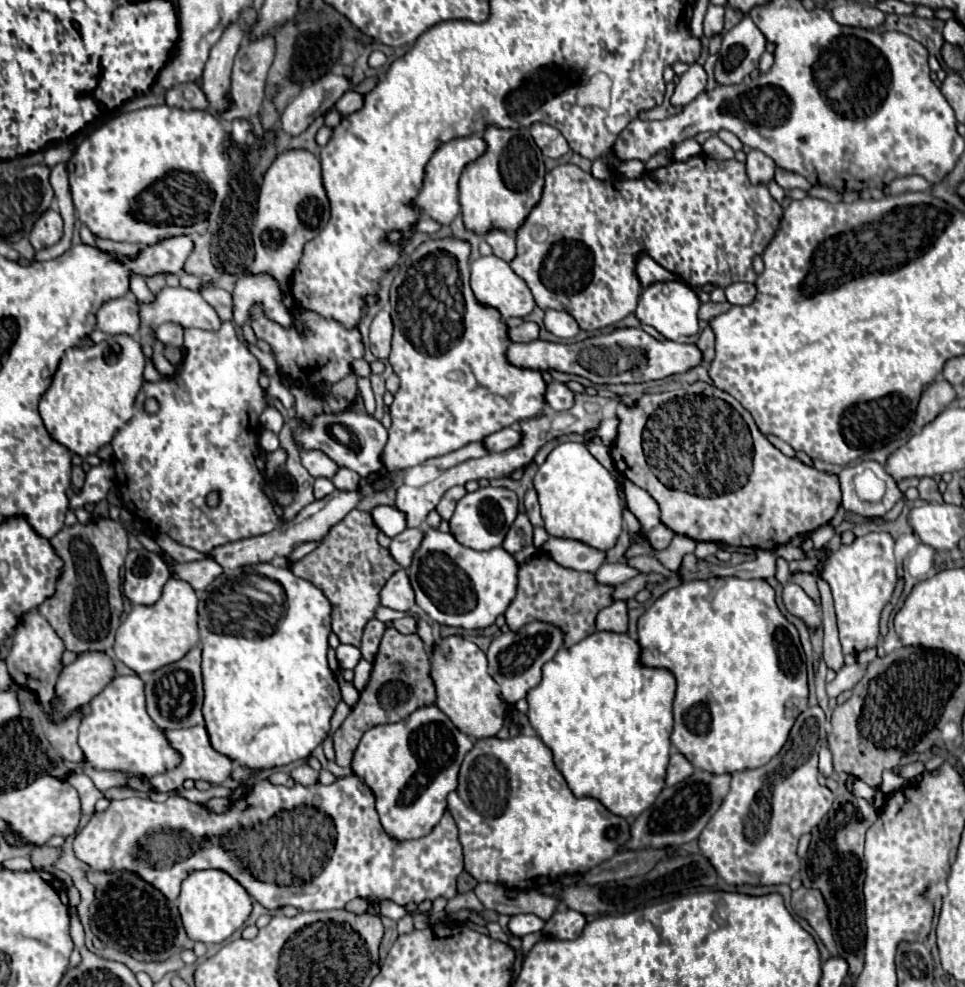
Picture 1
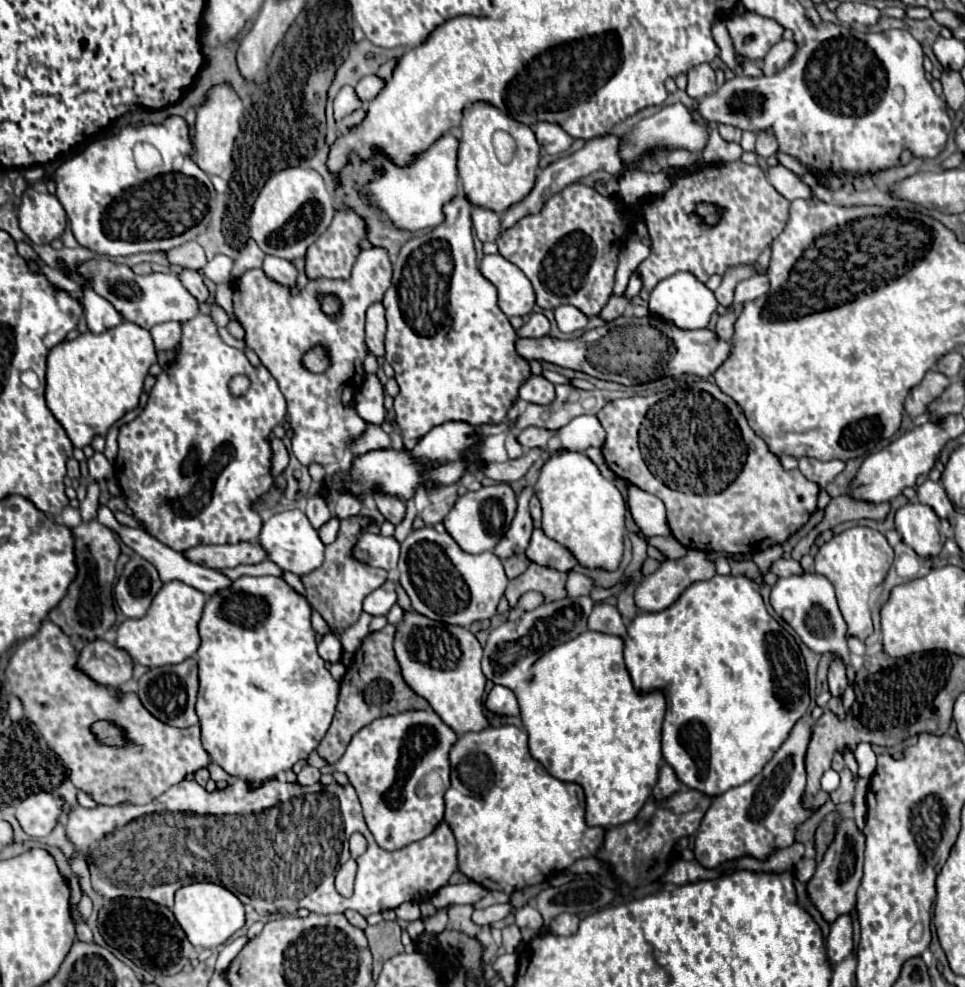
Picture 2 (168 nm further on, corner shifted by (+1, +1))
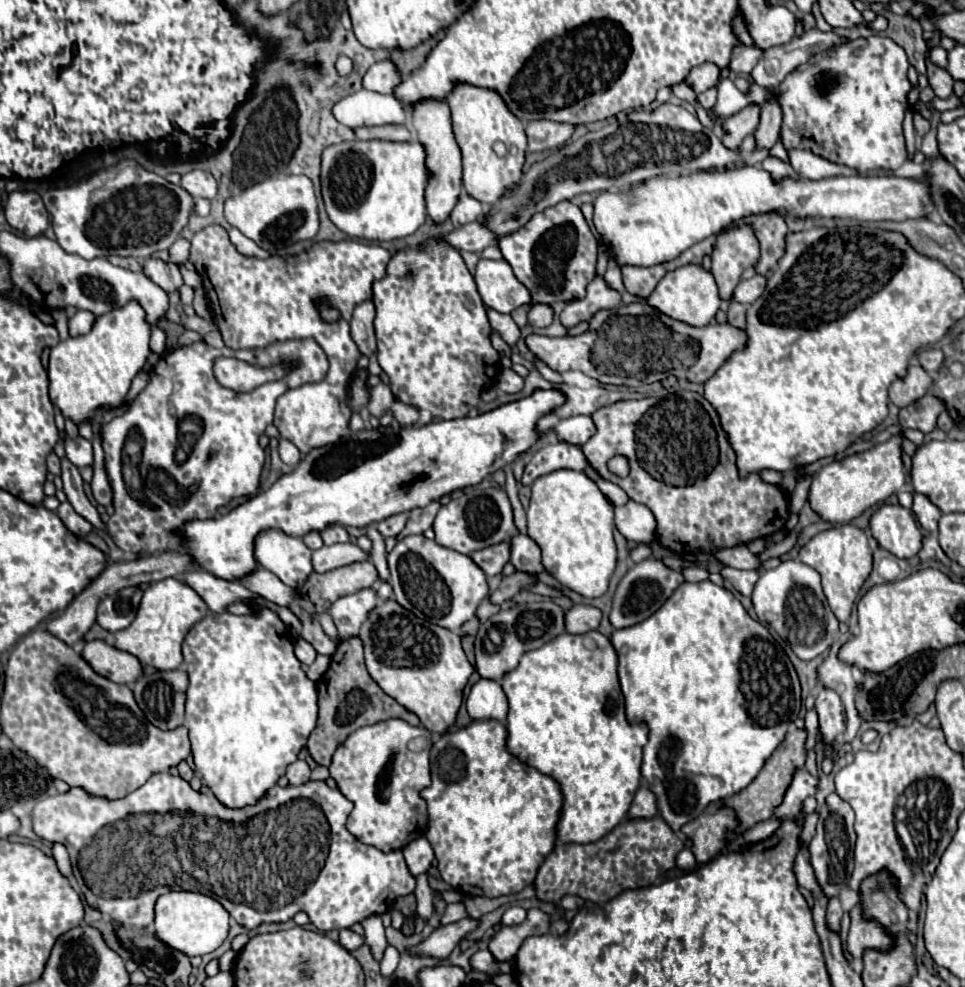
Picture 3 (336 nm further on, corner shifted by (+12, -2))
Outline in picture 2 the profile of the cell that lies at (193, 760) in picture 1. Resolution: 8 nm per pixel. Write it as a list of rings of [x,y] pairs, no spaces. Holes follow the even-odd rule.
[[[43,620],[39,632],[31,638],[25,638],[23,642],[17,644],[17,650],[13,652],[5,676],[11,684],[13,694],[17,694],[23,702],[25,716],[39,728],[43,738],[47,740],[49,748],[65,762],[65,766],[73,772],[71,780],[77,788],[87,792],[95,802],[99,804],[147,804],[153,798],[161,796],[165,790],[169,790],[173,784],[185,780],[189,774],[195,774],[201,768],[207,768],[211,758],[205,752],[201,744],[201,734],[199,726],[189,726],[189,728],[175,728],[169,724],[159,722],[155,716],[151,716],[139,698],[133,692],[125,692],[123,700],[117,700],[117,694],[121,690],[109,690],[105,686],[95,684],[89,680],[83,672],[75,670],[75,650],[69,642],[69,636],[63,634],[59,626],[55,626],[49,620]],[[95,720],[113,720],[119,726],[127,730],[129,746],[123,748],[107,748],[101,746],[93,734],[91,734],[91,724]]]

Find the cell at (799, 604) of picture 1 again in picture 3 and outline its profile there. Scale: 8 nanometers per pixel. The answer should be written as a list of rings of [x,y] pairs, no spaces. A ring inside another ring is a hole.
[[[798,559],[782,561],[778,567],[760,573],[752,591],[752,605],[760,623],[768,623],[804,661],[822,655],[832,645],[832,635],[838,631],[838,619],[822,593],[818,571]]]

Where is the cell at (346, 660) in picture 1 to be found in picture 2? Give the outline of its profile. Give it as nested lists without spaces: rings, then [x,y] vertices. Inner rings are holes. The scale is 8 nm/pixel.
[[[325,634],[323,640],[319,642],[319,656],[329,662],[329,664],[337,664],[341,660],[343,654],[343,644],[335,634]]]

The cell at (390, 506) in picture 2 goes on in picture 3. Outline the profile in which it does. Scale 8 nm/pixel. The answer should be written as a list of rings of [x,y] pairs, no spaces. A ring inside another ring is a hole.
[[[398,513],[394,517],[388,517],[386,521],[378,523],[378,531],[384,535],[384,537],[396,537],[404,525],[406,525],[406,519],[408,519],[408,513]]]

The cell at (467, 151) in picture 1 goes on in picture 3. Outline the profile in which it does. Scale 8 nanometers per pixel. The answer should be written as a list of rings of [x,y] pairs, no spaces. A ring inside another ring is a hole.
[[[344,141],[322,153],[322,199],[330,221],[350,237],[392,241],[412,235],[426,221],[426,153],[418,141]]]

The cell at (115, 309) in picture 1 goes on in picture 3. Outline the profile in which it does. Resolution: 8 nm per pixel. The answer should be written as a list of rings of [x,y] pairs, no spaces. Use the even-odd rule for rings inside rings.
[[[78,311],[70,321],[68,321],[68,331],[70,331],[70,337],[78,337],[82,333],[88,333],[94,325],[94,315],[90,311]]]

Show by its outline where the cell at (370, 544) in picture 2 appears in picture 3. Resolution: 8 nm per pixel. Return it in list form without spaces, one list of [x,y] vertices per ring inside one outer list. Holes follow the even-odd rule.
[[[338,543],[330,547],[322,547],[312,553],[312,565],[316,573],[326,573],[342,565],[350,565],[354,561],[364,561],[368,555],[354,543]]]

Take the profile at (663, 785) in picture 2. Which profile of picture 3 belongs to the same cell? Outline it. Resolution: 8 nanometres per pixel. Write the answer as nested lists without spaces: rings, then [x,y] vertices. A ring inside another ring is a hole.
[[[640,787],[634,795],[634,801],[632,801],[632,807],[628,811],[628,817],[634,819],[634,817],[640,817],[640,819],[650,819],[658,813],[656,809],[656,799],[654,799],[654,793],[648,789],[648,787]]]

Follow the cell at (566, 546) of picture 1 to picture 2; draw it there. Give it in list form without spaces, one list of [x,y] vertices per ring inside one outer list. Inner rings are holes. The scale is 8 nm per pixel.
[[[533,530],[527,556],[531,562],[555,568],[559,572],[569,572],[577,566],[577,558],[573,558],[573,554],[565,550],[565,546],[561,546],[559,542],[547,538],[543,530]]]

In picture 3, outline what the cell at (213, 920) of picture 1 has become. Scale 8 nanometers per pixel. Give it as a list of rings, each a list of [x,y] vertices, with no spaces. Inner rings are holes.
[[[170,891],[156,901],[156,919],[154,919],[156,937],[164,945],[170,945],[172,949],[186,953],[188,957],[216,951],[228,935],[228,927],[230,927],[228,923],[230,923],[230,915],[226,913],[226,909],[216,899],[206,897],[202,893]]]

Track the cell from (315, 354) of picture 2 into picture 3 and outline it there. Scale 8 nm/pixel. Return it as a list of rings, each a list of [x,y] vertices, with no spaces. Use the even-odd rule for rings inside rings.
[[[300,339],[300,341],[282,341],[272,343],[260,349],[214,349],[206,343],[194,343],[188,347],[178,347],[170,351],[168,355],[160,357],[160,361],[154,365],[148,385],[144,391],[136,397],[136,401],[130,405],[130,409],[124,415],[114,417],[110,423],[102,427],[102,449],[104,449],[104,471],[108,475],[114,499],[114,513],[106,523],[106,529],[114,543],[126,551],[128,555],[138,553],[162,553],[162,551],[176,551],[178,537],[174,531],[192,519],[210,519],[214,517],[216,509],[220,505],[226,505],[234,497],[242,495],[256,495],[260,473],[264,467],[264,449],[260,447],[258,439],[264,433],[264,429],[272,423],[274,417],[274,403],[276,399],[286,393],[288,389],[300,387],[304,383],[316,383],[322,381],[322,377],[328,371],[328,359],[324,357],[322,347],[314,339]],[[218,357],[236,357],[242,361],[248,361],[252,365],[270,367],[278,361],[300,361],[300,367],[290,371],[284,379],[276,383],[260,385],[252,393],[234,393],[232,389],[222,387],[212,371],[212,363]],[[128,441],[138,445],[138,455],[128,455],[126,445]],[[134,463],[136,479],[140,481],[138,493],[136,489],[130,489],[124,477],[124,465]]]

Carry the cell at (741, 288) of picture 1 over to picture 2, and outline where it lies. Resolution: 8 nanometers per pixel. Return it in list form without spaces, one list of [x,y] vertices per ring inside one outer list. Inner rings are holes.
[[[757,274],[753,278],[741,280],[735,286],[735,302],[733,304],[745,304],[749,300],[755,300],[759,296],[763,296],[769,290],[769,280],[765,274]]]

